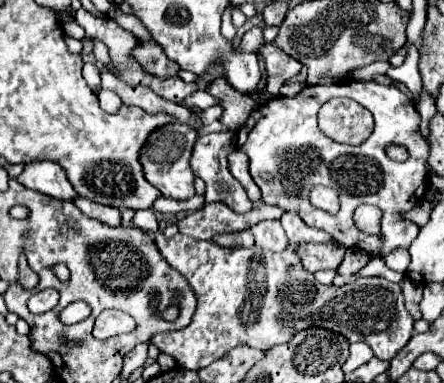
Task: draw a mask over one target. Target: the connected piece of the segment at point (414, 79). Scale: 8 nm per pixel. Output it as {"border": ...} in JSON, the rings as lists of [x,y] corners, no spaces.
{"border":[[[412,45],[408,55],[406,55],[406,61],[400,65],[400,67],[390,67],[388,73],[386,73],[390,79],[398,79],[400,83],[404,83],[414,95],[420,93],[422,89],[422,79],[420,79],[420,73],[418,73],[418,57],[416,57],[416,47]]]}

